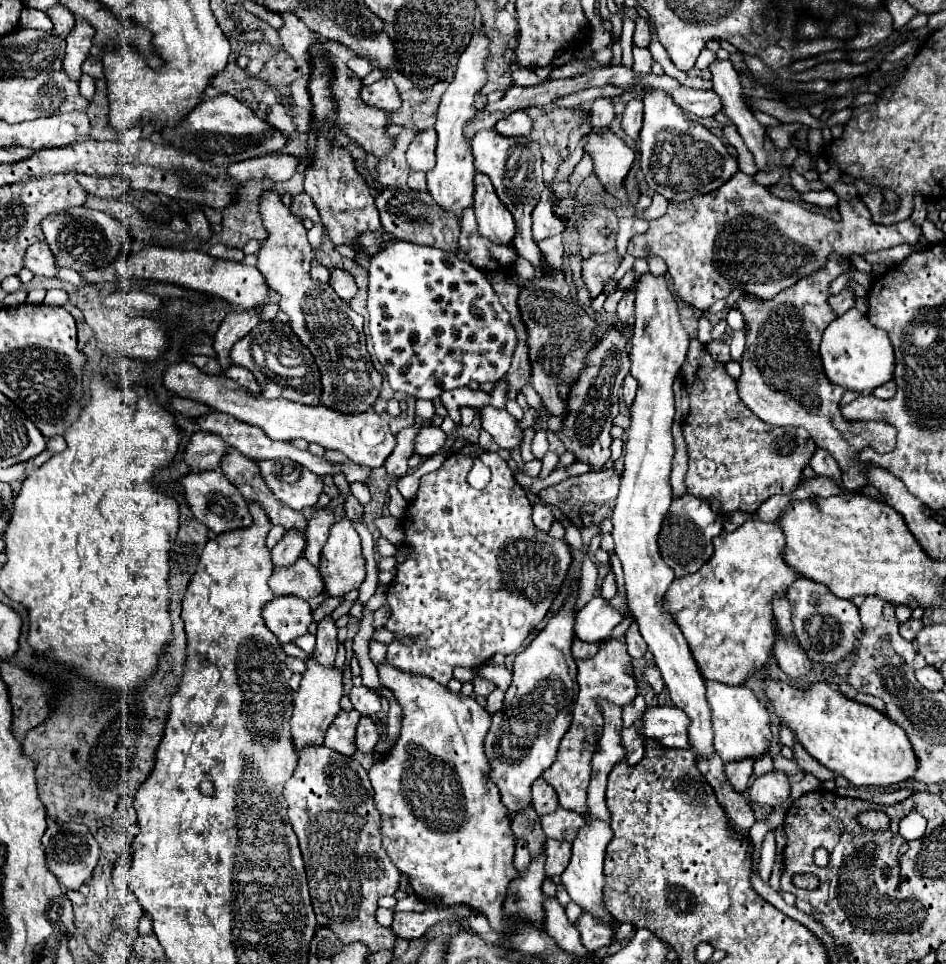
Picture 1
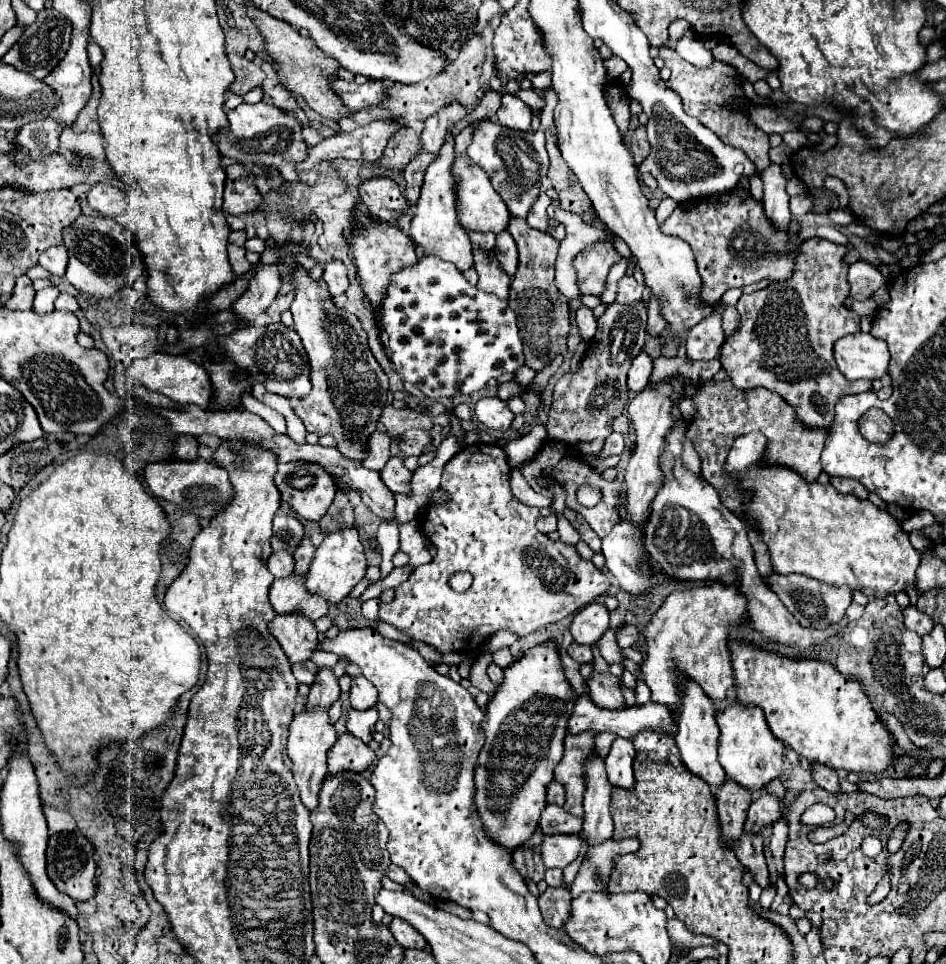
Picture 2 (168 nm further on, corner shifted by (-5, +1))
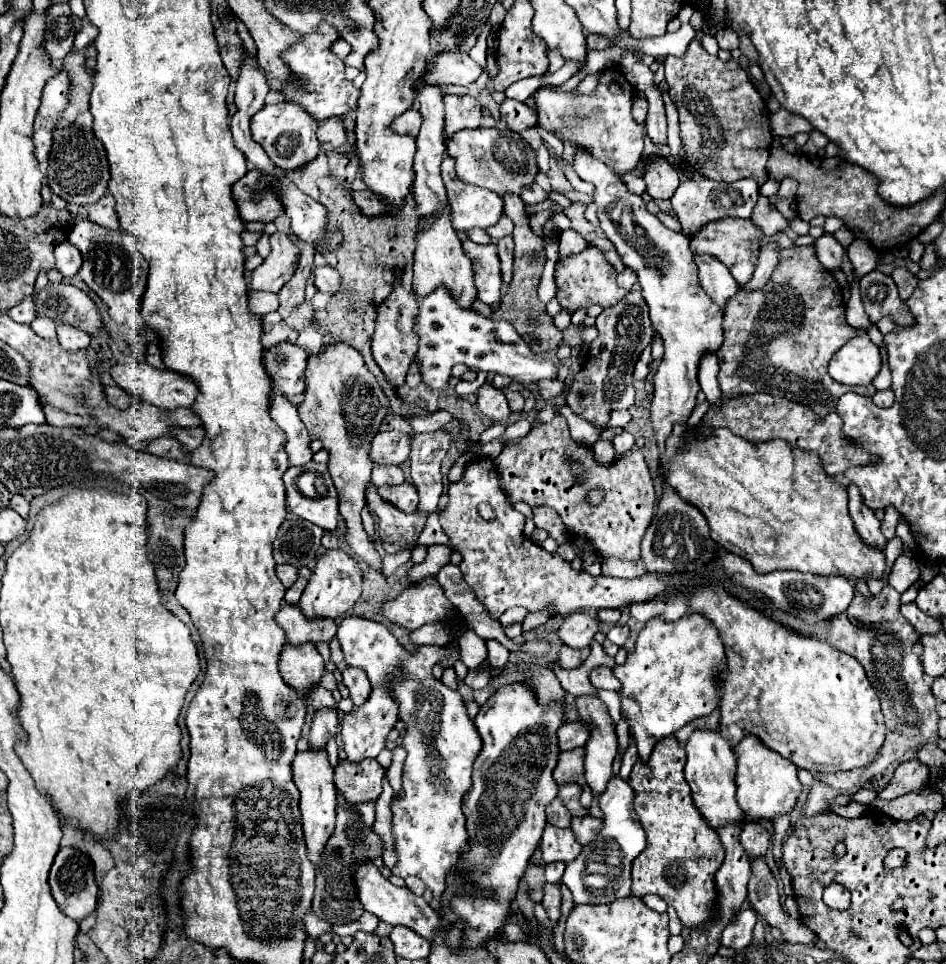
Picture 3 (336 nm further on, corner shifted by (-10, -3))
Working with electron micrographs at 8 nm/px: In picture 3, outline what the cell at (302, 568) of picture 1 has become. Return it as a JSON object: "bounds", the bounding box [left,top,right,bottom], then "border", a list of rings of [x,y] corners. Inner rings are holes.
{"bounds":[276,602,336,644],"border":[[[282,602],[280,612],[276,614],[276,622],[286,632],[286,640],[290,644],[304,644],[304,642],[330,642],[330,638],[336,634],[336,622],[334,620],[308,620],[304,612],[300,612],[298,604]]]}

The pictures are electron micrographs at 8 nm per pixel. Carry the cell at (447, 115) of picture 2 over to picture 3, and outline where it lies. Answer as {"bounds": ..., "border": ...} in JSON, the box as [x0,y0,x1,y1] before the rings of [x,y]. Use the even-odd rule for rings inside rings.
{"bounds":[444,94,480,136],"border":[[[444,94],[444,136],[452,136],[462,128],[478,128],[480,126],[480,104],[476,98],[464,94]]]}

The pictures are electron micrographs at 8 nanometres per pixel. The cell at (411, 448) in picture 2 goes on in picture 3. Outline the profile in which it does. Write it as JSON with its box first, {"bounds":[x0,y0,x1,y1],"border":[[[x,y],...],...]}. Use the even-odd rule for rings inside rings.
{"bounds":[370,432,410,464],"border":[[[378,432],[372,440],[370,458],[374,464],[402,464],[408,460],[410,434],[402,432]]]}

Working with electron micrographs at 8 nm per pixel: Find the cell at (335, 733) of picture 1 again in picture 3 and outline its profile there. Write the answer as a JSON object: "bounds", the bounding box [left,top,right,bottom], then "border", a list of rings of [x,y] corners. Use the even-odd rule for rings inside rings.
{"bounds":[334,760,384,804],"border":[[[340,760],[334,768],[334,784],[352,804],[376,800],[382,792],[382,778],[384,768],[374,760],[360,760],[360,764]]]}

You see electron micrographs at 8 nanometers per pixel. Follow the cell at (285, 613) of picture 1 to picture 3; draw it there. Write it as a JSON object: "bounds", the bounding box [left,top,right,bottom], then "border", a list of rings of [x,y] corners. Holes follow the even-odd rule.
{"bounds":[280,644,324,694],"border":[[[284,644],[280,652],[280,674],[292,688],[306,694],[308,688],[320,682],[322,672],[324,672],[324,660],[316,644],[300,644],[300,648]]]}

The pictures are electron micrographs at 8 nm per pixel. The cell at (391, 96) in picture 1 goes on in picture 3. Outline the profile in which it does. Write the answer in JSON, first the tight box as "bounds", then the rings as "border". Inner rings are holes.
{"bounds":[276,24,360,120],"border":[[[320,24],[318,34],[306,34],[292,48],[284,52],[284,62],[294,72],[294,78],[288,84],[278,84],[276,88],[286,96],[286,100],[304,106],[318,120],[342,116],[356,110],[360,90],[346,78],[342,78],[342,62],[330,52],[332,42],[338,40],[338,32],[330,24]]]}

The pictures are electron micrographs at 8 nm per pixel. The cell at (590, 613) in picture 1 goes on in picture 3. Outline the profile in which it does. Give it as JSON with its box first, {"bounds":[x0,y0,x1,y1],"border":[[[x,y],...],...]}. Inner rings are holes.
{"bounds":[558,612,600,648],"border":[[[576,612],[564,618],[558,636],[566,646],[586,648],[594,640],[594,634],[600,630],[600,620],[592,618],[586,612]]]}

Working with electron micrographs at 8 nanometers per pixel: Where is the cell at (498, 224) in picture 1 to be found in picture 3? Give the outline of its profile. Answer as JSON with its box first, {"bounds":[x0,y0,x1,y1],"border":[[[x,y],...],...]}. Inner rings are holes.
{"bounds":[442,156,504,230],"border":[[[446,156],[442,160],[442,180],[446,186],[452,224],[456,230],[472,230],[472,228],[490,228],[498,224],[504,214],[504,200],[480,186],[464,184],[456,176],[456,160]]]}

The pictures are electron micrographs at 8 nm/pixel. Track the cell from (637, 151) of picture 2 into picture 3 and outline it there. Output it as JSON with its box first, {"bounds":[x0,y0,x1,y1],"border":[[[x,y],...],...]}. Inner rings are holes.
{"bounds":[644,154,680,200],"border":[[[650,154],[646,158],[646,166],[644,166],[644,182],[646,182],[646,192],[654,198],[654,200],[666,200],[672,198],[672,194],[676,192],[678,184],[680,184],[680,176],[678,172],[672,168],[672,164],[660,156],[660,154]]]}

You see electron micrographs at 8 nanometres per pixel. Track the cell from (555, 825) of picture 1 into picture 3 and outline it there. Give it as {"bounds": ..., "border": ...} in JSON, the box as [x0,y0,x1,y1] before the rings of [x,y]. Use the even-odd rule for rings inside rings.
{"bounds":[546,798,572,828],"border":[[[560,798],[552,800],[552,804],[548,804],[546,814],[548,814],[548,822],[550,822],[552,826],[558,826],[558,828],[570,828],[572,814],[564,808],[564,804],[562,804]]]}

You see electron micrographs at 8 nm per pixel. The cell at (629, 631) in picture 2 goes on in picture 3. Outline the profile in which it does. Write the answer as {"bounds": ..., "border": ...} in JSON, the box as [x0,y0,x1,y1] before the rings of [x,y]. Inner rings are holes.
{"bounds":[606,624,630,646],"border":[[[616,624],[616,626],[606,634],[606,638],[612,640],[614,644],[618,644],[618,646],[624,646],[624,642],[626,642],[628,636],[630,636],[630,628],[628,628],[628,626],[620,626],[620,624]]]}

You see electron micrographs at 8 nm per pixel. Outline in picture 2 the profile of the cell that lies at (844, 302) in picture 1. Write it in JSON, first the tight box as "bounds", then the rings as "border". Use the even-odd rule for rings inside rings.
{"bounds":[849,260,885,300],"border":[[[859,260],[849,266],[849,284],[851,284],[851,298],[867,300],[873,298],[875,290],[879,290],[885,284],[885,278],[875,266]]]}

